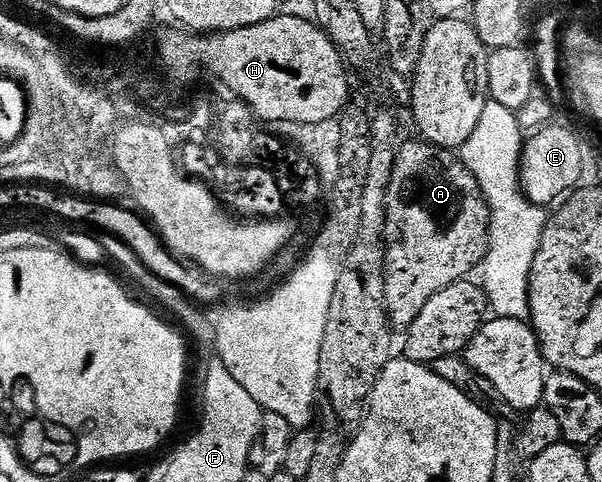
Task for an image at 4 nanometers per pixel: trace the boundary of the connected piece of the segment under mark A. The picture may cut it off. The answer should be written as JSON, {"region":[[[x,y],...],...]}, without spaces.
{"region":[[[421,139],[414,140],[411,144],[406,144],[403,148],[397,149],[394,157],[394,169],[390,185],[386,191],[386,219],[384,223],[384,298],[386,299],[386,314],[390,317],[390,323],[395,329],[405,330],[412,322],[416,322],[416,314],[424,310],[428,298],[432,298],[440,290],[452,286],[458,280],[467,279],[471,275],[470,271],[477,269],[483,260],[486,259],[488,247],[488,237],[490,235],[490,200],[482,193],[482,188],[476,182],[476,178],[462,165],[461,159],[454,154],[438,154],[442,156],[434,157],[436,153],[435,145],[423,142]]]}

